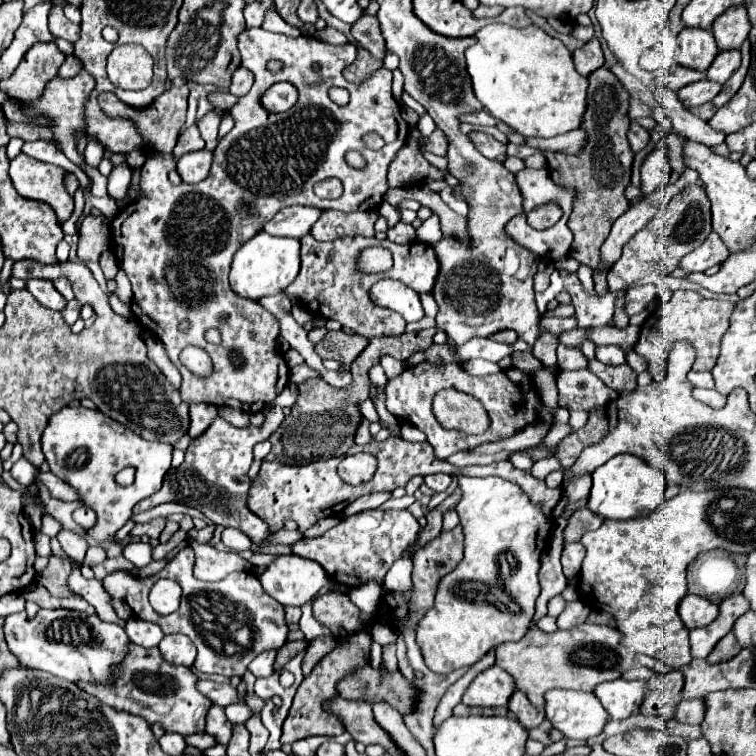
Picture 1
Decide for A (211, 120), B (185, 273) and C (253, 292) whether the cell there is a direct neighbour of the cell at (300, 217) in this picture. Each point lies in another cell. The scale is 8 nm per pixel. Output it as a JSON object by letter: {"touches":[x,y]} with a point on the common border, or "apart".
{"A":"apart","B":{"touches":[291,206]},"C":{"touches":[280,236]}}

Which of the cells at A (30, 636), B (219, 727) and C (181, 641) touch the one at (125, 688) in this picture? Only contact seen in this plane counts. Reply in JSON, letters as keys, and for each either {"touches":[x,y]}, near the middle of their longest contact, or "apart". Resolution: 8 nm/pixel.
{"A":{"touches":[99,684]},"B":{"touches":[206,717]},"C":{"touches":[171,662]}}

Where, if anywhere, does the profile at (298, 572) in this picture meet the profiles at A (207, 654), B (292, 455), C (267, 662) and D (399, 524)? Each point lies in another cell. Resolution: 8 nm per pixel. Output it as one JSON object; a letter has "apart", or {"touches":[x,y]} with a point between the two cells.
{"A":{"touches":[268,593]},"B":"apart","C":"apart","D":{"touches":[316,562]}}

